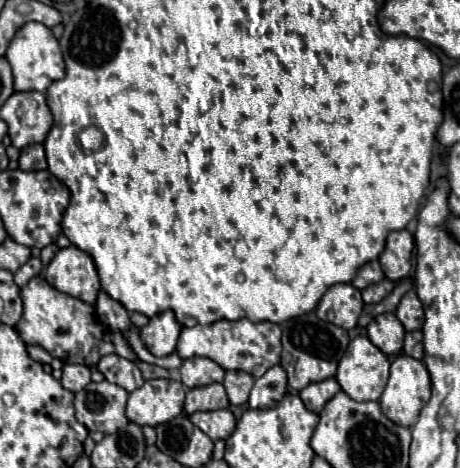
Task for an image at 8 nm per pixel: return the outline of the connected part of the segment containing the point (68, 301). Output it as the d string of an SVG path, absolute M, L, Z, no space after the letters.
M36 276L26 286L22 286L20 296L22 296L24 314L16 324L16 332L26 344L42 346L50 356L60 358L64 364L94 366L104 354L110 354L110 352L126 360L136 360L136 354L128 344L126 336L102 324L96 318L92 304L80 302L78 298L58 292L42 276Z

